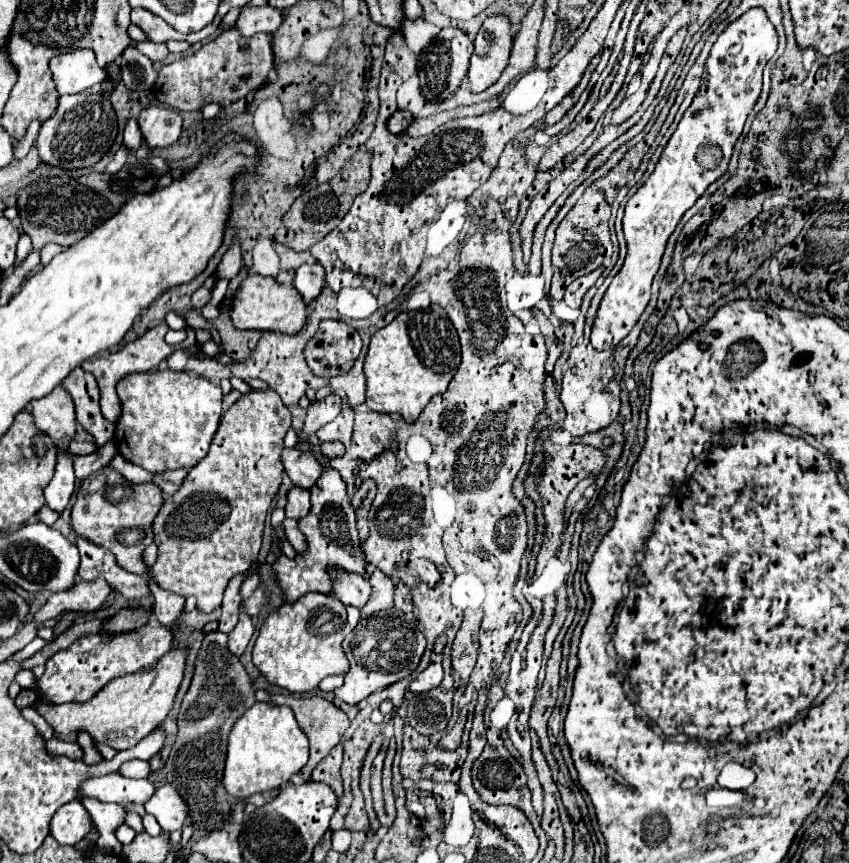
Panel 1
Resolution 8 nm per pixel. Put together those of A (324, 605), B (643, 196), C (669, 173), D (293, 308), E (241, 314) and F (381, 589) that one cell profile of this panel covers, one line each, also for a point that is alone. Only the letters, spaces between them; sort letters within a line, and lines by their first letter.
A
B C
D E
F

